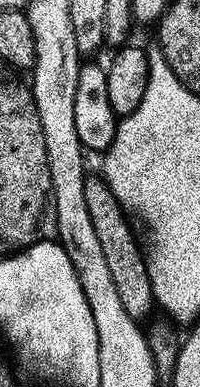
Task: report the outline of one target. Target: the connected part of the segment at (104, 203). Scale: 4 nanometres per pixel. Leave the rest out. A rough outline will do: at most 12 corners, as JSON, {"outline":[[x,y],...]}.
{"outline":[[104,177],[83,196],[131,317],[155,310],[149,263]]}

